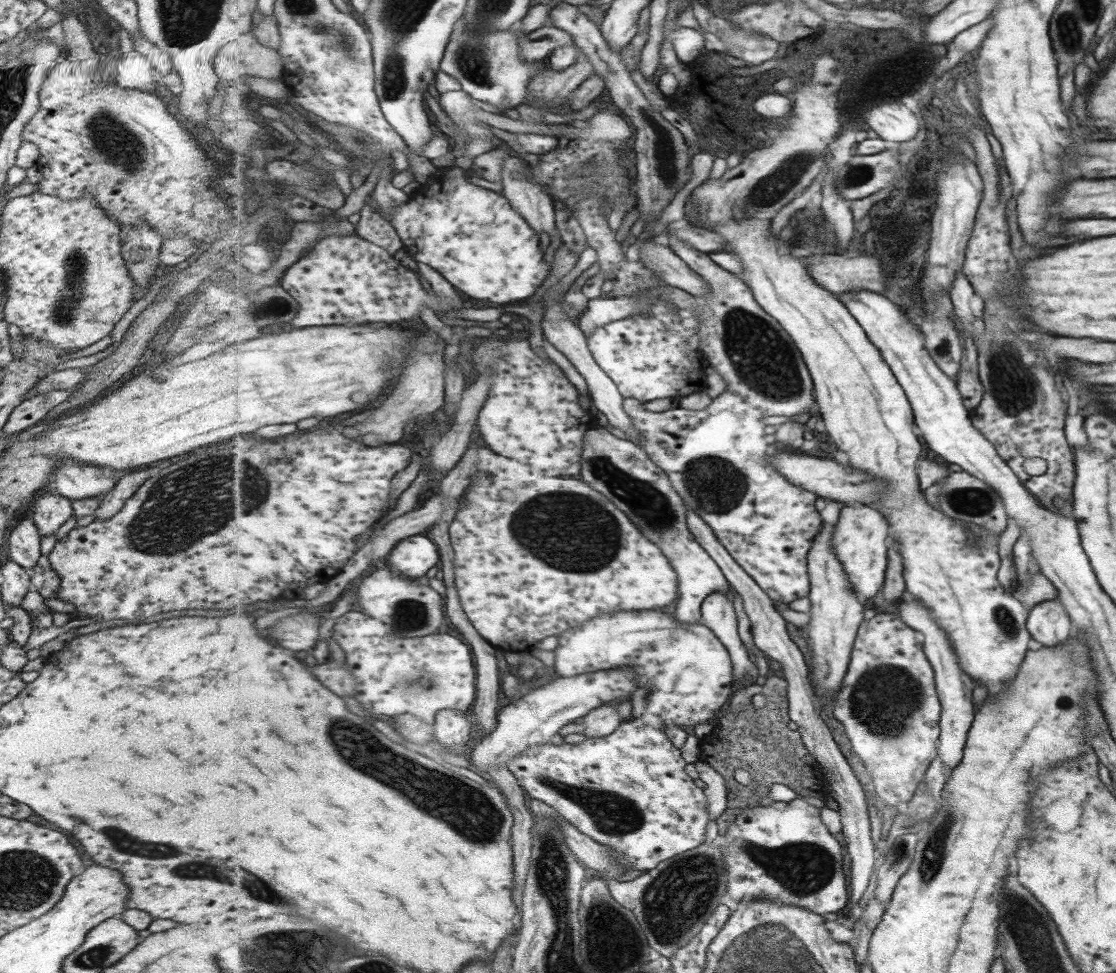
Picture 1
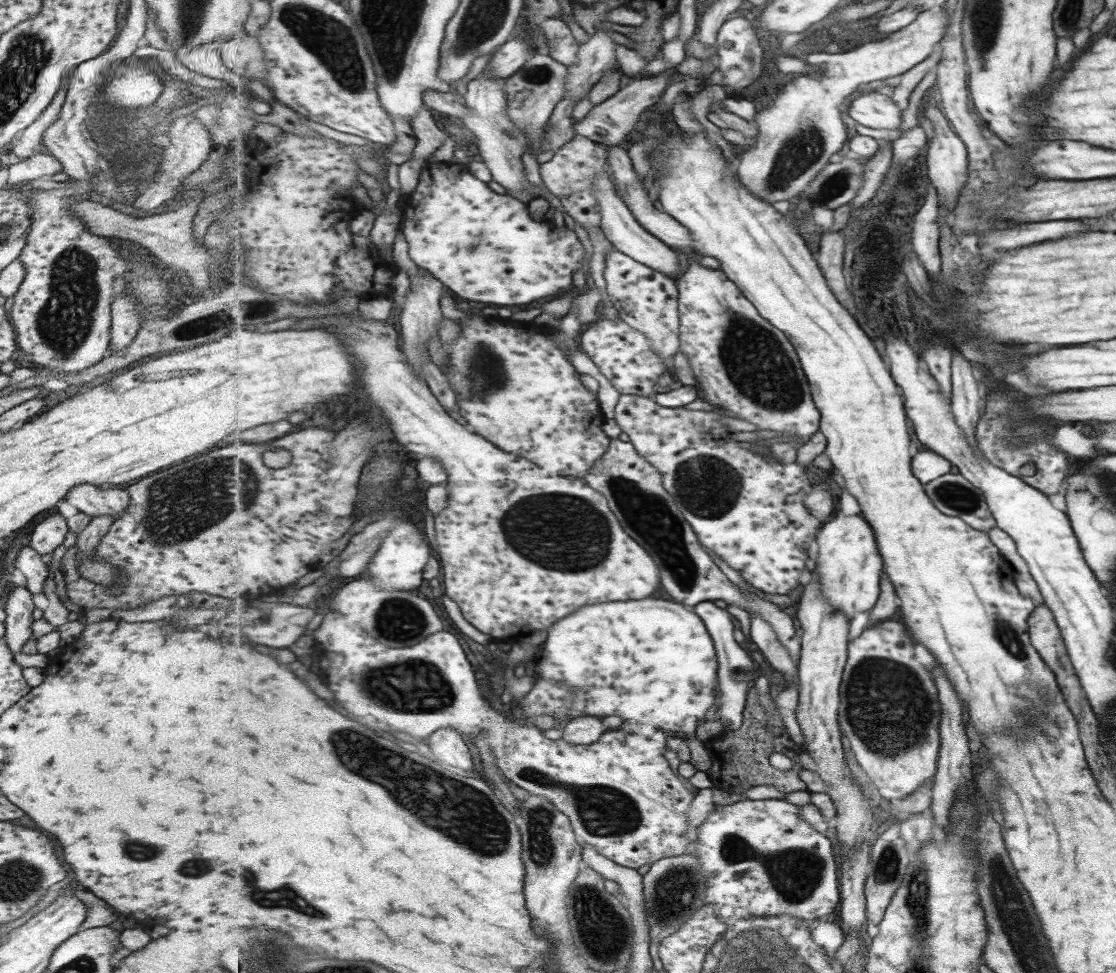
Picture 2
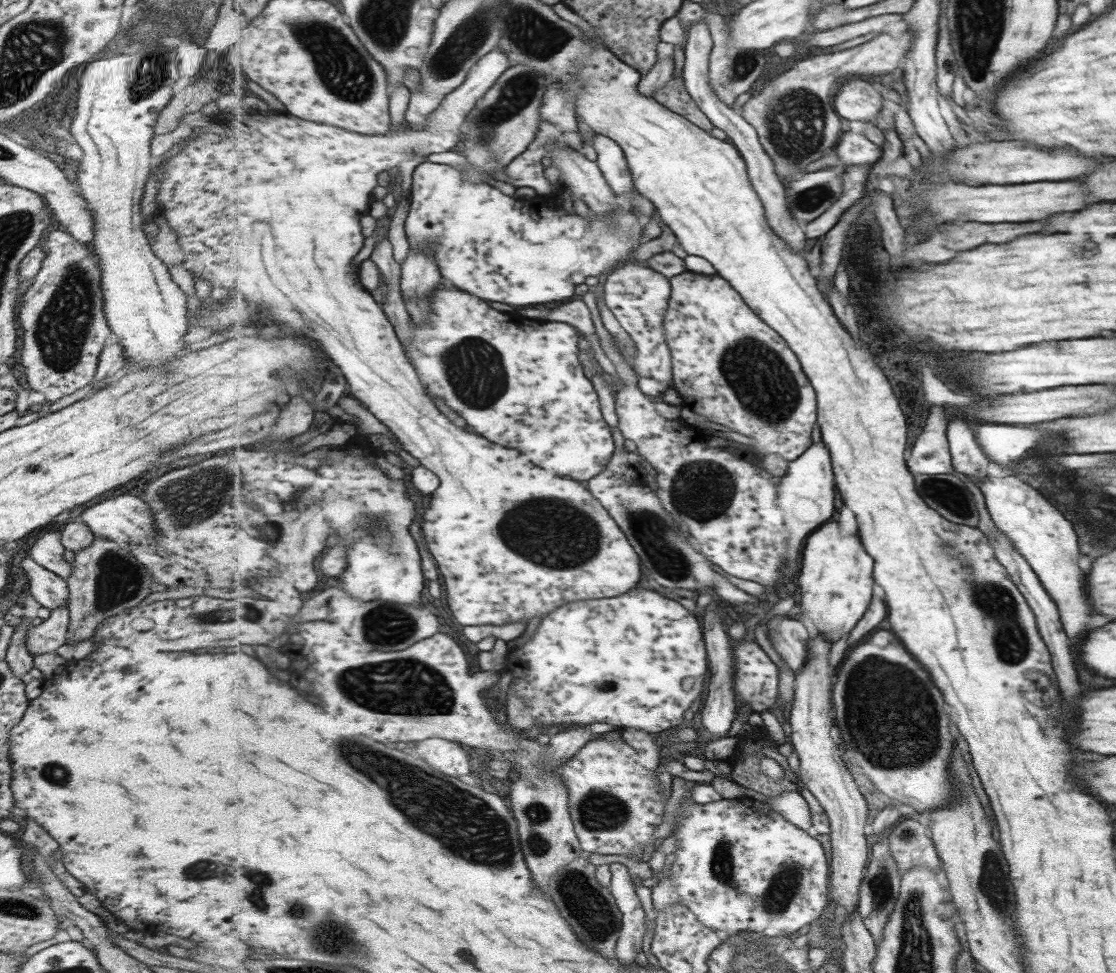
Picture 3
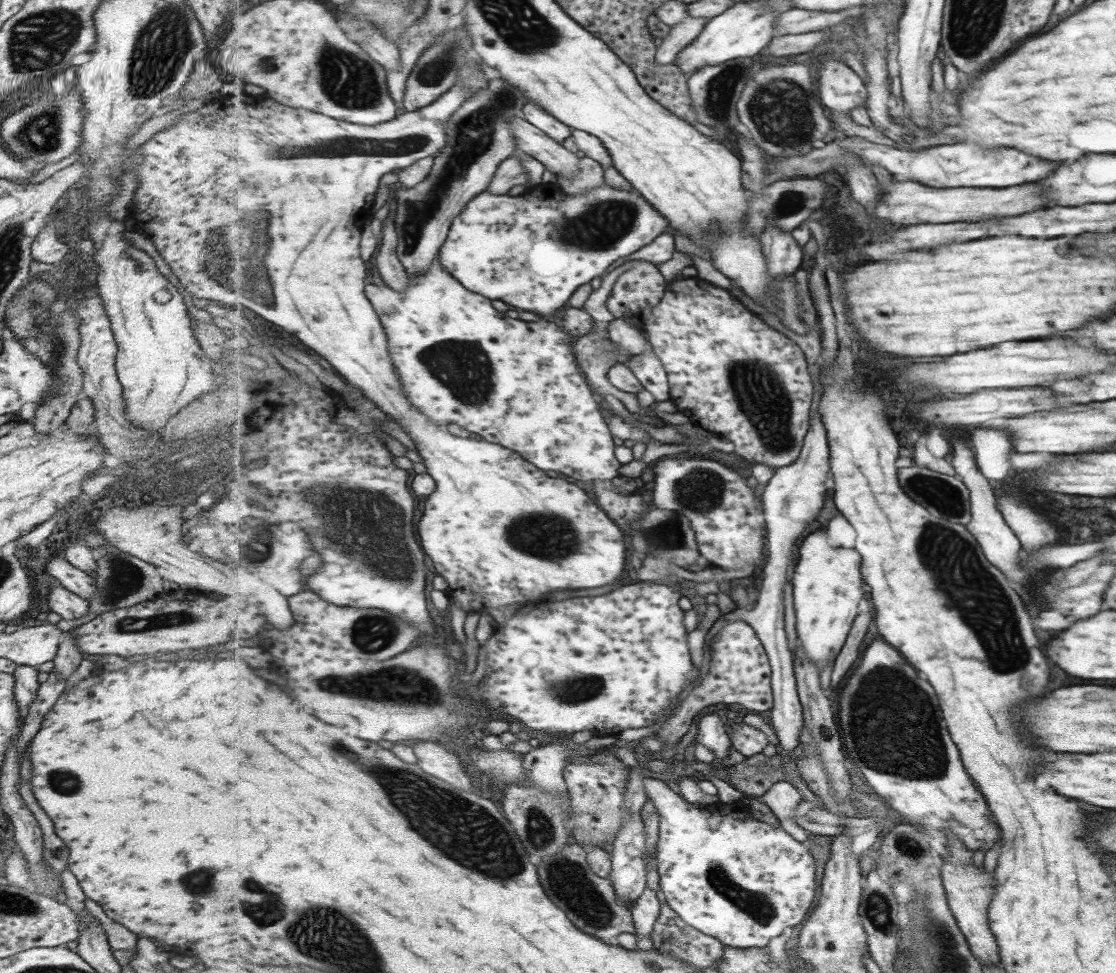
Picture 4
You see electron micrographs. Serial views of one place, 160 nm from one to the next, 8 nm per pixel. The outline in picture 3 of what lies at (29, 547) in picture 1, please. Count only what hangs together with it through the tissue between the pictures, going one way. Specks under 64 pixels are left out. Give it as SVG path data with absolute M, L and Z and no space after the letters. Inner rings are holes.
M29 556L22 559L20 567L27 578L29 594L40 606L49 610L66 606L68 588L65 580L53 572L45 570Z

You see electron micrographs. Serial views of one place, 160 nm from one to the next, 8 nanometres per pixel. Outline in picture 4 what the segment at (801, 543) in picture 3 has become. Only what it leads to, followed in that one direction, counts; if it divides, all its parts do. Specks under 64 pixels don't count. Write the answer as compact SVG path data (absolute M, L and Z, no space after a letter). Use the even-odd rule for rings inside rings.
M815 414L811 422L808 435L805 439L805 448L795 463L789 466L776 468L775 476L768 482L761 496L765 507L765 520L768 526L767 559L764 566L764 577L758 599L753 609L736 610L729 614L727 620L748 620L748 623L756 629L764 644L772 663L772 689L774 690L774 705L771 710L771 727L777 735L780 746L778 753L784 762L785 771L789 773L791 783L804 800L809 801L820 808L824 808L823 800L809 785L803 781L803 776L798 771L797 761L793 757L793 750L799 746L801 734L803 734L804 706L798 693L798 680L796 677L794 656L789 650L787 630L785 630L785 584L787 584L787 572L792 563L791 554L795 542L809 524L813 524L823 506L827 496L827 474L830 470L830 442L827 442L827 430L821 422L821 416Z

